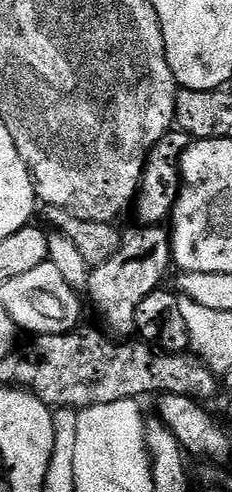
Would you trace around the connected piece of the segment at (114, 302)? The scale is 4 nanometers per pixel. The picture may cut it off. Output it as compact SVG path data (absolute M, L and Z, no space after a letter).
M137 225L135 229L123 235L118 252L106 264L91 267L86 287L86 295L96 305L101 320L108 325L107 333L120 340L137 333L136 309L142 300L161 289L163 282L160 281L174 266L172 235L164 226Z

